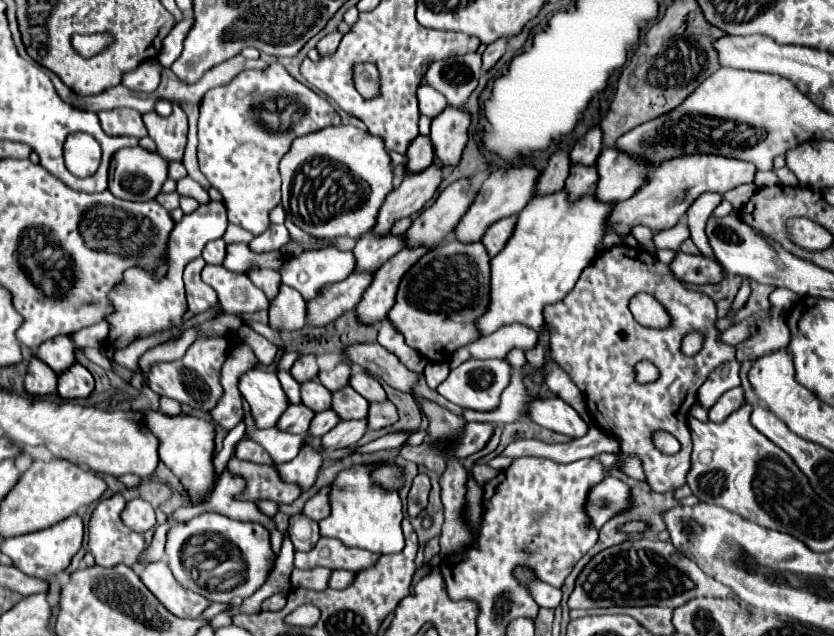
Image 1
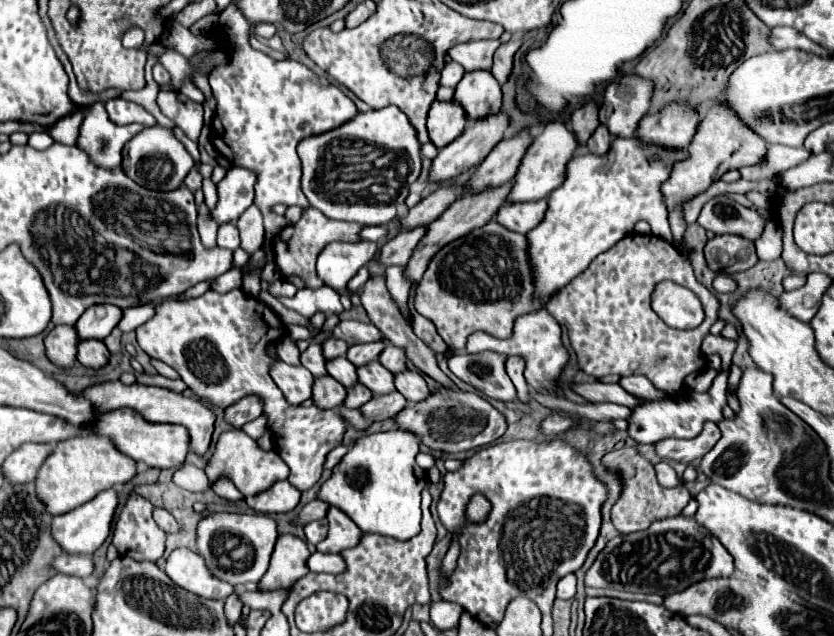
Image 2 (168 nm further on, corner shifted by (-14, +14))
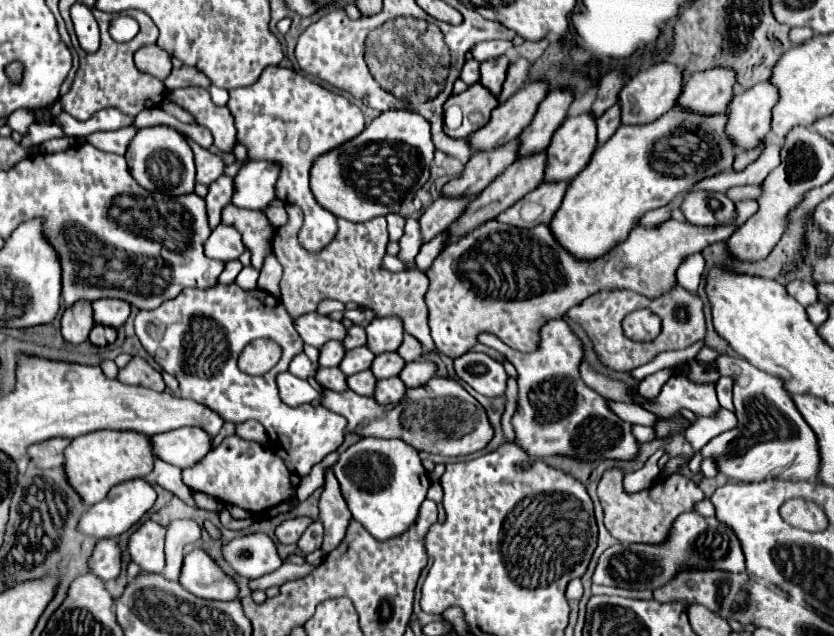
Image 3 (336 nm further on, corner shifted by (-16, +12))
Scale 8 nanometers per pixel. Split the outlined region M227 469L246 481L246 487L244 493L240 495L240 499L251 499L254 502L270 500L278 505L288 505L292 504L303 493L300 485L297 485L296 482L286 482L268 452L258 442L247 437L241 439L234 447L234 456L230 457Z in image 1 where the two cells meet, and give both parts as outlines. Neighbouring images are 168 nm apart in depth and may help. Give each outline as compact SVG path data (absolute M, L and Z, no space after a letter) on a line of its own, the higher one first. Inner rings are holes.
M247 437L241 439L234 447L234 456L244 461L252 461L261 464L273 463L268 452L266 452L258 442Z
M232 456L227 464L234 474L246 481L244 493L240 499L251 499L254 502L270 500L276 504L292 504L303 493L296 482L286 482L275 463L261 464L239 460Z

